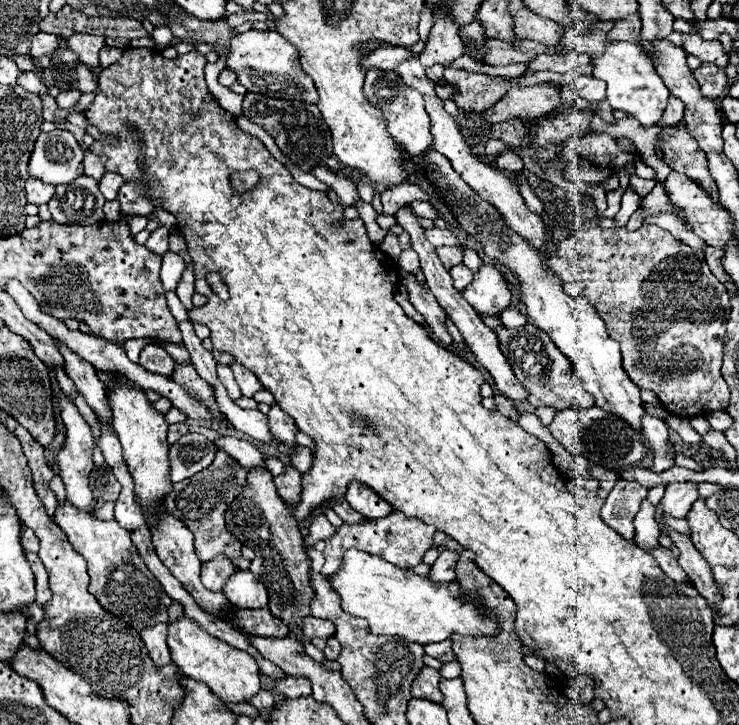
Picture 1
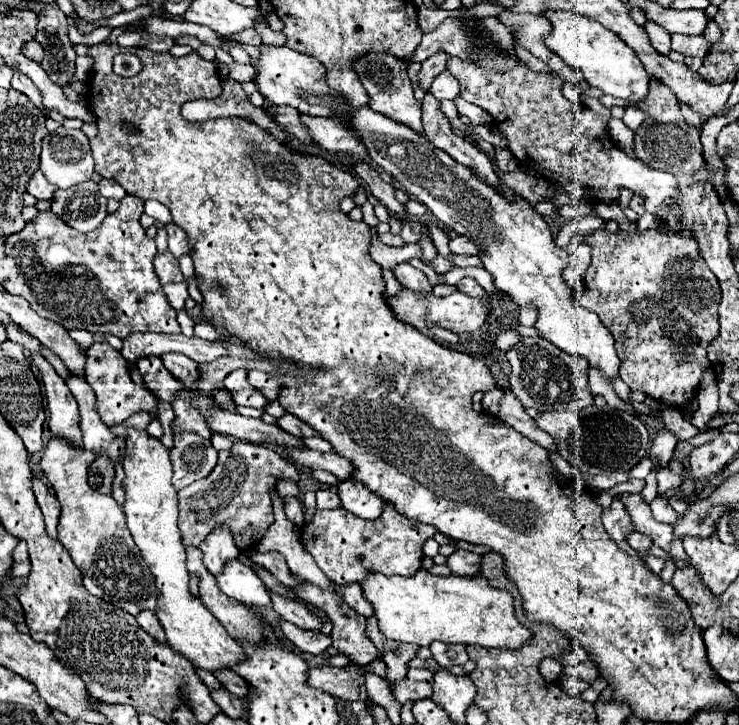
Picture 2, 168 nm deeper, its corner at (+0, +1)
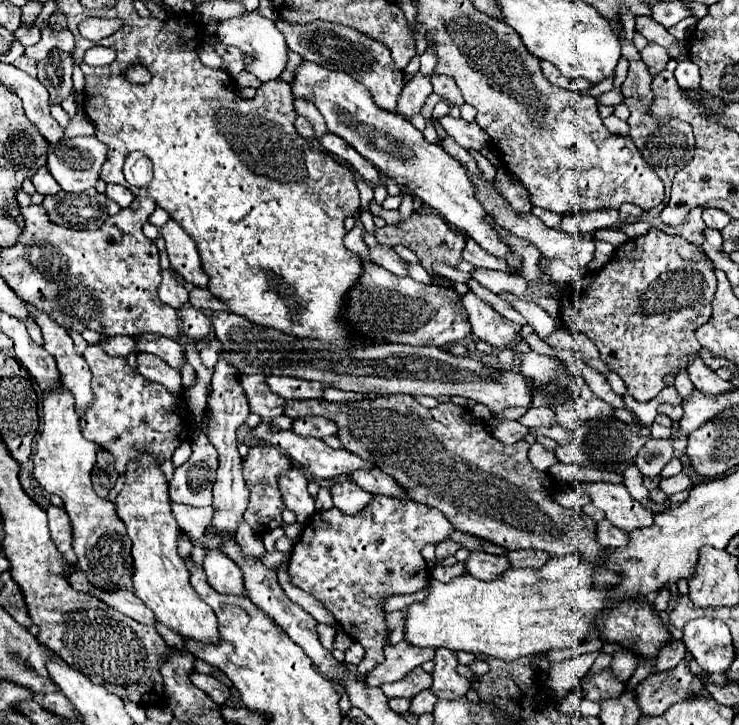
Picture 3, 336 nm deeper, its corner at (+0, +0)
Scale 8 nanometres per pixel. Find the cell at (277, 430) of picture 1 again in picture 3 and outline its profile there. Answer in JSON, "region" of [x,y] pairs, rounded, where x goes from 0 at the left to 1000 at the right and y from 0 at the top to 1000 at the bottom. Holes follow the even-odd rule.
{"region":[[[419,574],[419,577],[403,577],[398,579],[398,590],[401,599],[406,601],[425,601],[425,604],[441,604],[457,596],[455,585],[444,577],[433,577],[433,574]]]}

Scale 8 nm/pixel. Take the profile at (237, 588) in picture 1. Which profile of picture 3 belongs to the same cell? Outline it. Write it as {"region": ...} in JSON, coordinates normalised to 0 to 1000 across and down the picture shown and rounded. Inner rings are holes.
{"region":[[[279,761],[273,778],[281,803],[298,819],[330,819],[325,783],[303,761]]]}

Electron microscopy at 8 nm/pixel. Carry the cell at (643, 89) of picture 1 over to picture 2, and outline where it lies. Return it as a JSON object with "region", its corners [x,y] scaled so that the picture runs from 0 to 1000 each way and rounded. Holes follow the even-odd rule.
{"region":[[[752,15],[736,21],[747,29],[747,46],[739,51],[739,62],[771,92],[782,95],[798,120],[809,120],[817,128],[842,134],[853,142],[866,142],[877,134],[880,103],[866,90],[866,81],[861,81],[861,73],[834,46],[779,15]]]}

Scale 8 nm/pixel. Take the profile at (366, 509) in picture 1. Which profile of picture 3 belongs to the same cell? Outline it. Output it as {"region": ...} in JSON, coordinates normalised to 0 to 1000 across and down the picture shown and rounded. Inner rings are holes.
{"region":[[[455,665],[447,673],[449,692],[465,709],[484,709],[506,684],[484,673],[482,665]]]}

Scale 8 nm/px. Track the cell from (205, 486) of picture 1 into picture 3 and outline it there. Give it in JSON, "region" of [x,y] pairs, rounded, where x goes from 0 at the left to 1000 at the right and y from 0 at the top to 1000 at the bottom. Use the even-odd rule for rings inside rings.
{"region":[[[344,615],[344,618],[338,618],[336,632],[327,637],[330,662],[338,673],[338,692],[336,692],[336,703],[333,703],[333,717],[344,734],[360,737],[371,728],[380,727],[386,738],[395,745],[407,738],[410,727],[406,723],[398,721],[387,726],[382,719],[382,703],[387,698],[384,698],[384,690],[376,676],[376,654],[387,651],[392,643],[395,643],[395,634],[382,621],[376,621],[371,615]]]}

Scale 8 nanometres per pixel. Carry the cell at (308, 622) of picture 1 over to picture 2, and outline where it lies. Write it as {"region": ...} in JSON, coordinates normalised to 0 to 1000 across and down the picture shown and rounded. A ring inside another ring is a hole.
{"region":[[[365,818],[365,823],[368,823],[368,834],[371,834],[373,846],[382,854],[398,859],[406,868],[422,868],[422,870],[433,870],[436,868],[436,857],[428,848],[422,848],[409,832],[392,829],[392,826],[371,821],[371,818]]]}

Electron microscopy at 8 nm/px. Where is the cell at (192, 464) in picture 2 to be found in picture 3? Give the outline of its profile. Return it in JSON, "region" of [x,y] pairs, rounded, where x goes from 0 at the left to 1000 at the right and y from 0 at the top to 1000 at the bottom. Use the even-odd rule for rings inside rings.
{"region":[[[271,596],[265,607],[260,607],[257,634],[235,651],[230,665],[230,687],[254,698],[284,698],[292,646],[292,618],[287,618],[281,601]]]}

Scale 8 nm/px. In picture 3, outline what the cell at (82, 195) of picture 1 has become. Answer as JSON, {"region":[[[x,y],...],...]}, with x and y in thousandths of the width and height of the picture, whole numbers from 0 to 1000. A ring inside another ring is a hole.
{"region":[[[127,259],[106,268],[81,262],[78,268],[62,270],[57,284],[73,309],[97,317],[133,317],[146,301],[143,270]]]}

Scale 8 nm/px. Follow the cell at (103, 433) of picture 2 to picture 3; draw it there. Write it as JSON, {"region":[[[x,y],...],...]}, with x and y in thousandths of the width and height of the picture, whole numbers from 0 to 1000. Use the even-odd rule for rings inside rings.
{"region":[[[35,419],[38,433],[46,439],[46,444],[57,455],[57,477],[68,491],[73,491],[78,510],[84,516],[84,530],[100,543],[103,549],[103,566],[111,574],[116,560],[124,557],[124,535],[122,535],[122,513],[119,502],[111,491],[103,488],[97,466],[92,458],[76,447],[62,430],[54,430],[51,425],[43,425],[43,419]]]}

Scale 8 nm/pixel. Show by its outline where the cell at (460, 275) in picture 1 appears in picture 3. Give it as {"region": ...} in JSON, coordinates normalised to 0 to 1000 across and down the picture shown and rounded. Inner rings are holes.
{"region":[[[636,403],[625,408],[625,419],[633,430],[633,444],[636,444],[641,463],[647,463],[650,469],[660,472],[668,480],[685,480],[693,472],[698,472],[704,450],[679,439],[671,428],[666,428],[644,406]]]}

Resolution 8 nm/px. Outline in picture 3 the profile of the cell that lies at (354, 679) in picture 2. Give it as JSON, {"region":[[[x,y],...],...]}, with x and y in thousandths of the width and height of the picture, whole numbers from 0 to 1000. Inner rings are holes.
{"region":[[[544,883],[541,888],[525,888],[522,891],[522,910],[509,919],[493,941],[498,946],[514,946],[520,941],[544,938],[555,924],[568,919],[576,910],[587,908],[587,894],[563,894],[560,888],[552,888]]]}

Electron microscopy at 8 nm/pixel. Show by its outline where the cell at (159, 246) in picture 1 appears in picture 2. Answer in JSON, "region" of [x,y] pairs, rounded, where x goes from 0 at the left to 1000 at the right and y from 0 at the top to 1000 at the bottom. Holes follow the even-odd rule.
{"region":[[[227,343],[222,349],[211,349],[208,371],[211,371],[211,379],[219,393],[230,390],[230,388],[249,388],[244,368],[241,368],[241,357],[233,354],[233,349]]]}

